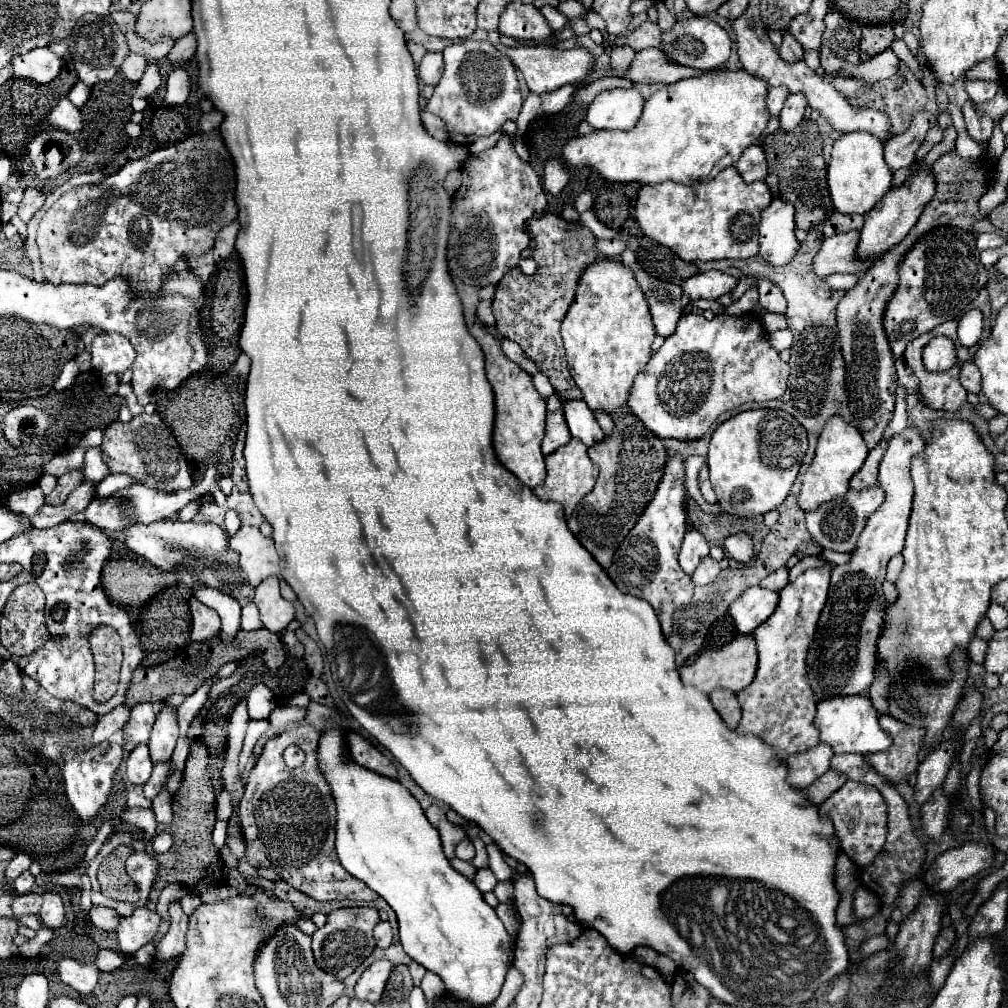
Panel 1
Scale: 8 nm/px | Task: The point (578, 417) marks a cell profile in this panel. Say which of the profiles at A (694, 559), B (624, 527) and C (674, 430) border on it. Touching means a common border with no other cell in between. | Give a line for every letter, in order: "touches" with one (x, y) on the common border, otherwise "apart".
A: apart
B: touches (596, 443)
C: apart

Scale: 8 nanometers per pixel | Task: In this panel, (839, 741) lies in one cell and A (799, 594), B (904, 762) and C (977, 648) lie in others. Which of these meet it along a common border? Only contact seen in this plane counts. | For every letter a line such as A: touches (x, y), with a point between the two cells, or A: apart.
A: touches (813, 724)
B: touches (887, 733)
C: apart

